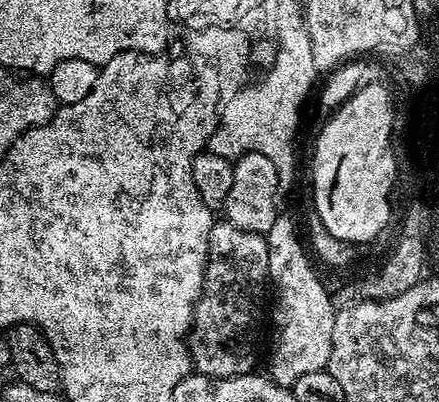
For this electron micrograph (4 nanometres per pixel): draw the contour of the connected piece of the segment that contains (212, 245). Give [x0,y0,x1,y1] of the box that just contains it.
[189,221,269,379]

